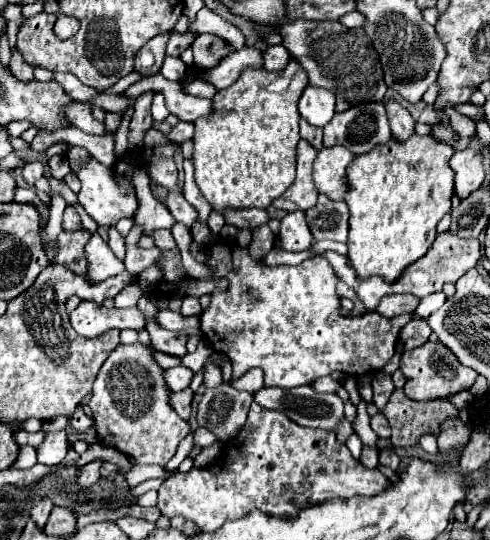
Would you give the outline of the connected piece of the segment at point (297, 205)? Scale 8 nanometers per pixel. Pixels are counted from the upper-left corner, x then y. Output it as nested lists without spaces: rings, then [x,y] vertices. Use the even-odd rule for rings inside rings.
[[[300,139],[298,155],[296,155],[296,179],[292,187],[280,199],[274,201],[274,207],[292,213],[292,211],[306,211],[316,205],[318,191],[312,181],[312,165],[316,155],[318,151],[312,149],[308,141]]]

